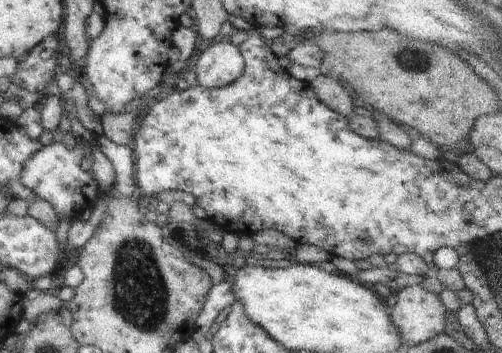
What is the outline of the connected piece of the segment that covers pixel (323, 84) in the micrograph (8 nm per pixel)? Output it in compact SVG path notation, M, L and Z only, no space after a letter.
M318 75L311 82L311 89L322 104L326 104L334 112L343 114L344 117L354 112L354 104L348 92L342 87L343 83L326 75Z

